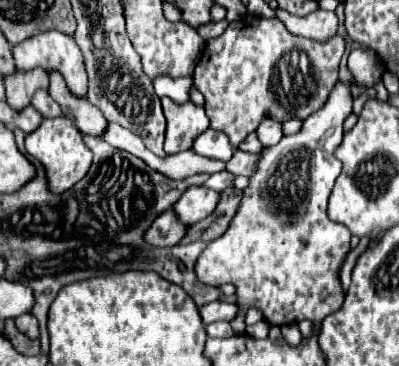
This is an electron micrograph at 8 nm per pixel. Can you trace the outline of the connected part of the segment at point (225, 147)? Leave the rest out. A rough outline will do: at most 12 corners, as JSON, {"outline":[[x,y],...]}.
{"outline":[[206,129],[192,151],[228,161],[234,155],[228,137]]}

